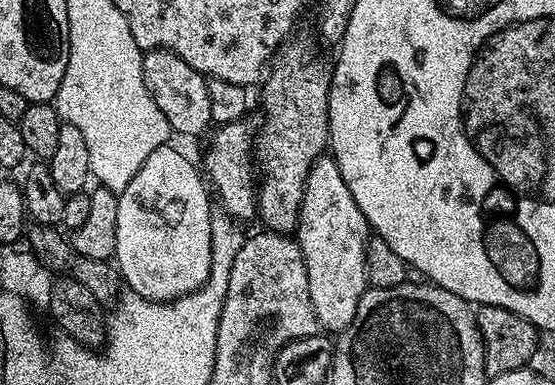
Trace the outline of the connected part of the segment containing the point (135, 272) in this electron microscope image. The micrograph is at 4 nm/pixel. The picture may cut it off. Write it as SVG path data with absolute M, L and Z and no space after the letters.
M172 144L154 148L134 180L118 194L118 240L114 265L129 291L151 302L172 302L194 292L212 274L212 207L209 187L201 171Z

